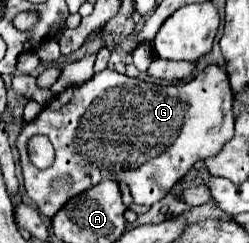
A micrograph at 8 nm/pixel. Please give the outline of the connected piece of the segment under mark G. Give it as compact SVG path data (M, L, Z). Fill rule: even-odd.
M209 65L187 83L165 87L105 69L89 81L55 95L37 119L23 127L17 137L17 151L25 193L51 219L71 197L85 193L103 179L127 183L133 203L151 207L197 161L219 155L233 133L233 95L223 67ZM37 133L47 135L55 147L53 167L37 169L27 157L27 139Z

